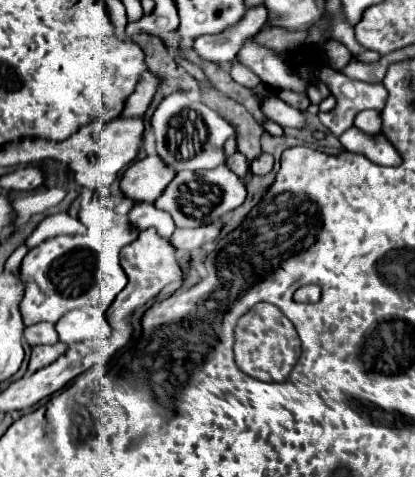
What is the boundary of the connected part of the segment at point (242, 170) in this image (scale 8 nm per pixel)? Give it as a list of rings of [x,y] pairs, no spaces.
[[[236,151],[234,155],[230,155],[228,161],[226,161],[226,165],[228,165],[240,179],[244,179],[244,177],[248,175],[248,163],[246,163],[246,157],[244,157],[240,151]]]

